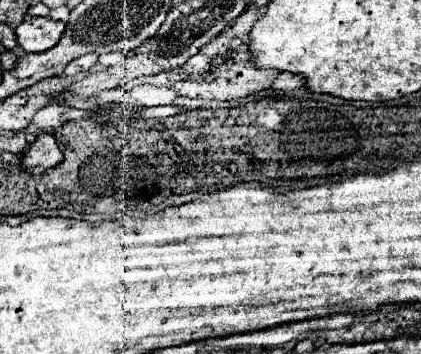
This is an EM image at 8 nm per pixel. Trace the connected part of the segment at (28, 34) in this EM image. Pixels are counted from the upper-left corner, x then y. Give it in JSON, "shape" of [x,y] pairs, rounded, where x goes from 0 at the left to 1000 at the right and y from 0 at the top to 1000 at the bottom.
{"shape":[[[71,45],[48,73],[38,73],[38,113],[57,147],[105,147],[143,113],[152,79],[152,62]]]}

